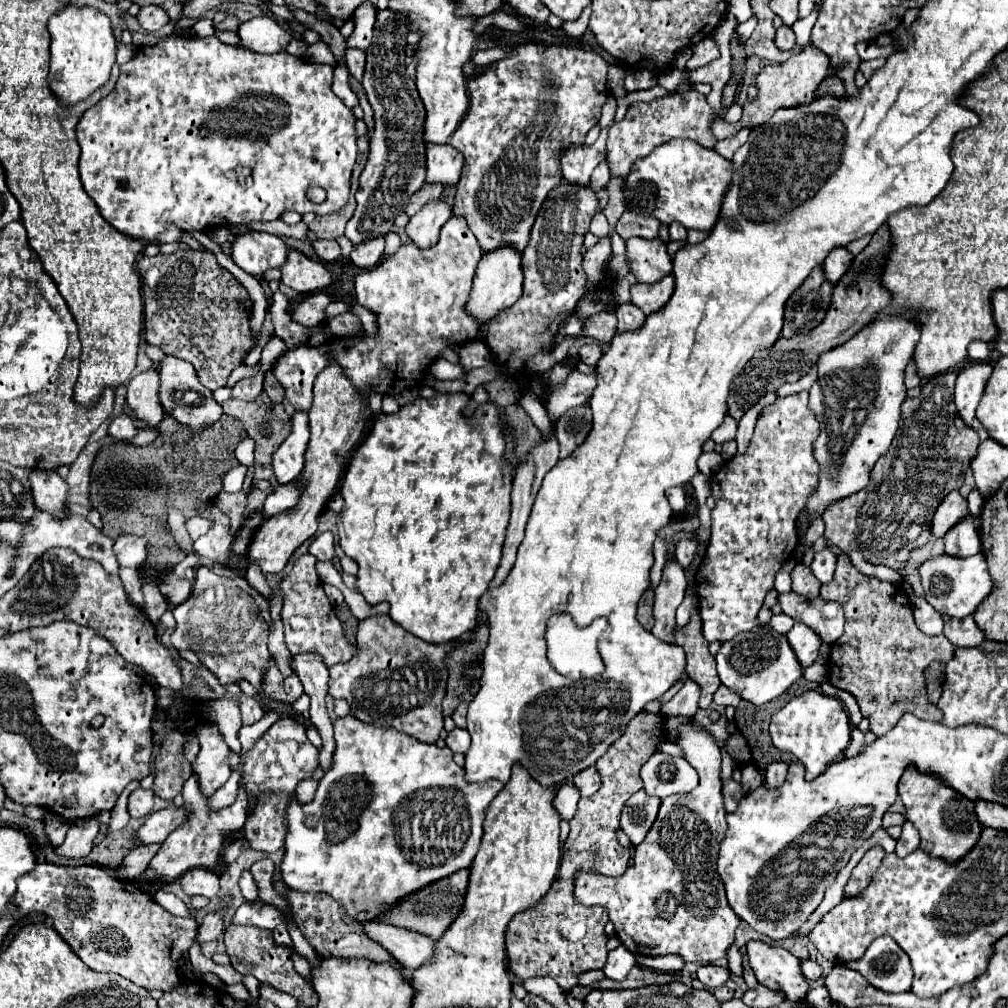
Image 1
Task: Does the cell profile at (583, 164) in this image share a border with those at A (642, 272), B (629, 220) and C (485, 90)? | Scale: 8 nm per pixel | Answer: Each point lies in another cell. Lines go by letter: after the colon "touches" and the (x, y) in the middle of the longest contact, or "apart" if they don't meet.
A: apart
B: apart
C: touches (559, 157)

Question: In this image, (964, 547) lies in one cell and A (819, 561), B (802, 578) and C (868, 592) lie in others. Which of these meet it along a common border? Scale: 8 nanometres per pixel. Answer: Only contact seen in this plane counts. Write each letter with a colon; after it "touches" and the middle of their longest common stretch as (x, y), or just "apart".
A: apart
B: apart
C: apart

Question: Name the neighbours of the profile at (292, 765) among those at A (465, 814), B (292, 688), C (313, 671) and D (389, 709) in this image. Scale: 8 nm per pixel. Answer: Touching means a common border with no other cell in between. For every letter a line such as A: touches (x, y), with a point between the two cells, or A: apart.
A: touches (285, 822)
B: apart
C: touches (318, 758)
D: apart

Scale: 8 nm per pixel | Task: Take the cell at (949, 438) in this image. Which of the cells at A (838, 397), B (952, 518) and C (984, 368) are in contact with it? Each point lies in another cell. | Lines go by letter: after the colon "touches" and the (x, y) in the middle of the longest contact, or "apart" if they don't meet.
A: touches (874, 464)
B: touches (937, 507)
C: touches (955, 404)

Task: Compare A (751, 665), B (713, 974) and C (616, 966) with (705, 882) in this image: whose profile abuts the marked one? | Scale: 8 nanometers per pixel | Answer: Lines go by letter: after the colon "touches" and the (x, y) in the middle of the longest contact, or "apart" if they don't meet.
A: apart
B: touches (706, 964)
C: touches (628, 949)

